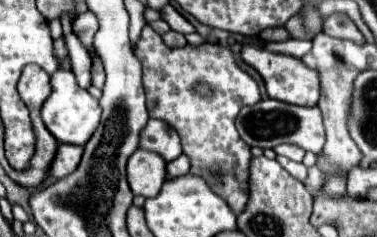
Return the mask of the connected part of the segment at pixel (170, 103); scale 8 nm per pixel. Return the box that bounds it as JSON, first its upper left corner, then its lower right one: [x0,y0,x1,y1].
[133,26,261,214]

